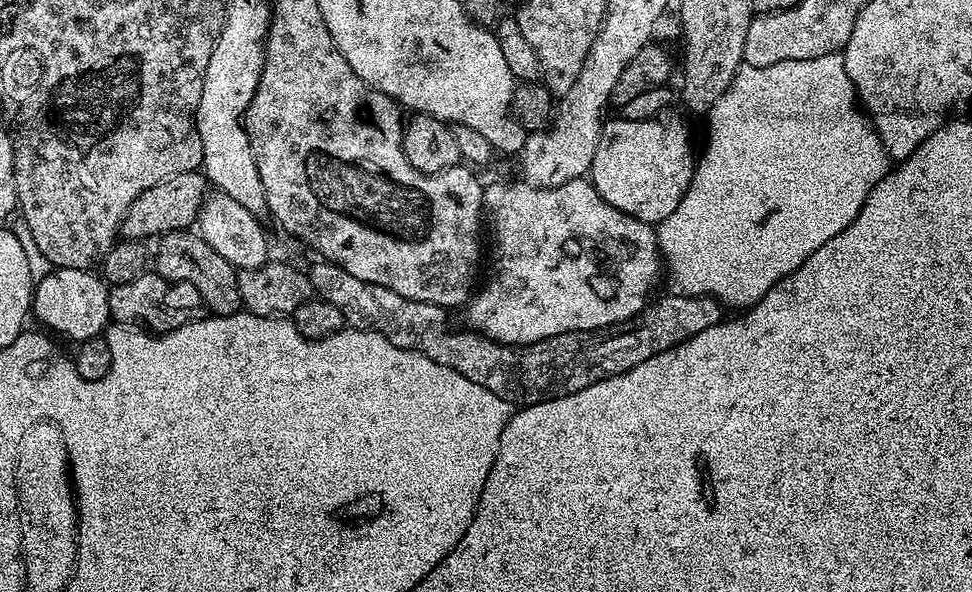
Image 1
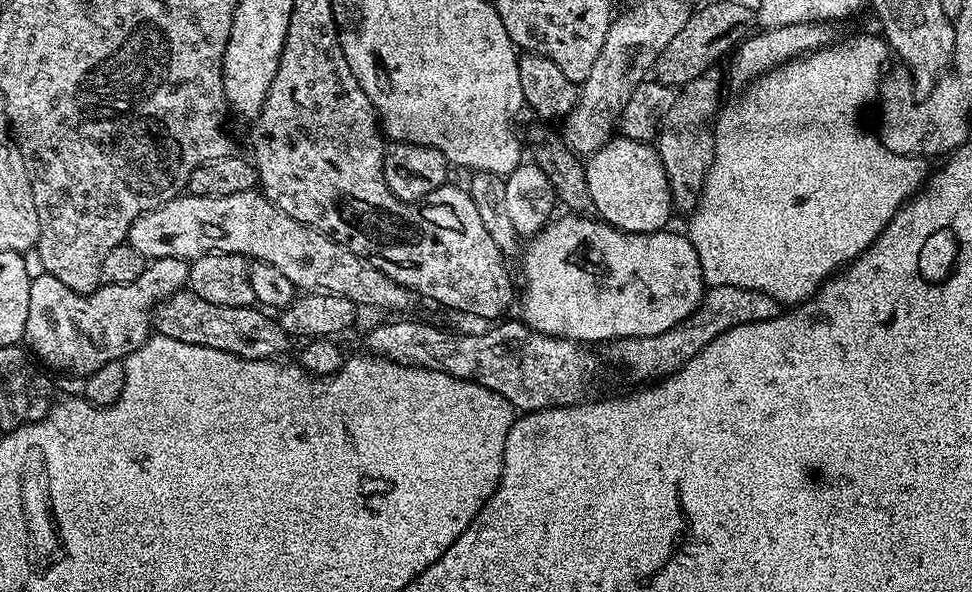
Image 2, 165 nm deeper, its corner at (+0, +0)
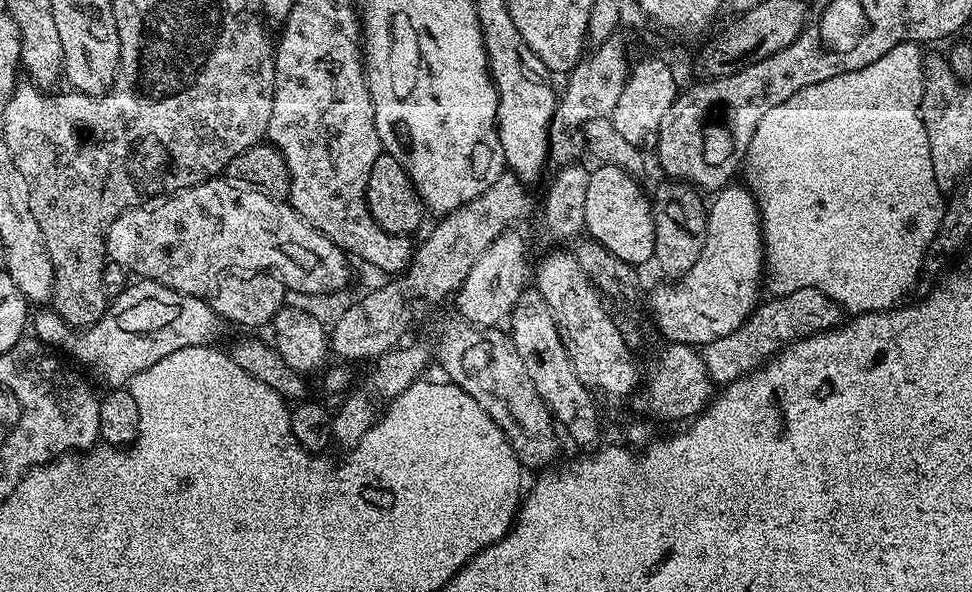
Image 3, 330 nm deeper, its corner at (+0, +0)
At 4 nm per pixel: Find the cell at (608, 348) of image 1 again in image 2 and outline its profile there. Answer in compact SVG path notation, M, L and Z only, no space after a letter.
M714 286L705 291L700 299L700 306L678 326L666 330L662 334L654 334L646 338L626 338L613 340L608 356L620 368L625 368L630 375L640 382L655 382L672 376L694 354L698 354L718 334L726 334L726 330L734 330L734 326L742 326L750 322L766 322L780 315L782 306L770 294L762 294L758 290L746 290L742 286Z

